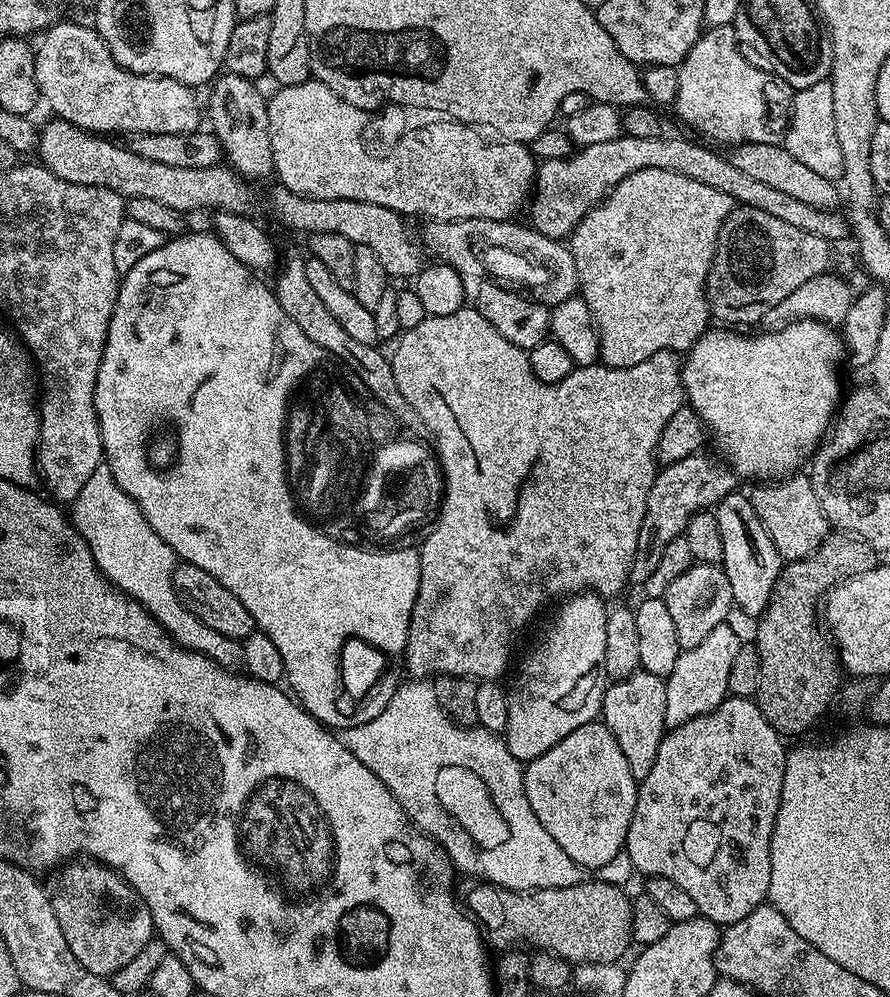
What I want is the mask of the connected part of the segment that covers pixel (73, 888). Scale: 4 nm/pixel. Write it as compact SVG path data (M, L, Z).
M80 858L75 862L68 862L59 869L60 877L56 880L56 892L51 893L51 900L55 914L58 916L58 925L66 936L69 950L90 974L112 977L115 972L122 970L126 962L138 958L142 946L153 939L152 915L142 902L142 898L124 881L124 877L113 868L106 867L91 858Z

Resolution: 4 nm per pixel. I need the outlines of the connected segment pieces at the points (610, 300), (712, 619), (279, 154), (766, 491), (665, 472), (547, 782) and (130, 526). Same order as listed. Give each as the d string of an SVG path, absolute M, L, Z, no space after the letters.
M643 168L642 170L634 170L634 174L622 178L599 204L593 206L584 215L582 222L578 222L578 226L570 237L574 266L580 283L578 294L586 302L592 315L592 321L596 323L596 333L600 335L600 360L609 368L629 368L638 362L646 362L646 358L650 358L650 354L658 354L659 352L687 353L692 344L698 342L698 338L709 331L710 313L708 311L708 296L704 293L704 287L714 258L718 230L725 218L732 213L733 207L734 201L730 198L730 194L722 194L722 190L714 190L714 186L706 186L706 182L686 178L686 174L675 172L673 168Z
M692 563L670 586L666 586L662 597L666 610L670 610L670 619L674 621L674 630L678 633L678 646L687 650L699 646L710 635L710 630L729 619L734 612L730 594L730 578L726 578L720 564Z
M309 78L301 84L286 84L275 89L277 92L273 96L267 97L268 113L270 114L270 146L272 147L272 167L274 176L283 187L289 188L294 194L299 196L309 196L310 198L346 198L347 200L357 200L358 202L374 202L378 206L386 206L390 210L399 212L405 218L411 216L428 215L429 221L434 220L473 220L474 218L486 218L487 220L510 220L517 214L520 207L525 207L530 193L534 188L538 160L533 155L531 147L527 144L519 144L510 138L502 138L498 130L494 130L485 124L463 124L450 114L430 110L429 108L400 108L392 110L389 116L380 116L379 111L350 106L330 86L326 86L322 81Z
M789 474L775 482L760 482L750 499L754 506L754 514L758 514L758 522L766 526L766 534L770 534L770 542L778 550L781 561L801 560L818 546L830 534L828 519L822 514L822 505L818 503L818 494L814 494L814 486L807 475Z
M704 455L682 458L673 464L663 465L657 471L654 486L650 486L650 498L646 498L646 514L642 518L642 530L632 559L630 580L633 585L642 586L646 578L650 578L664 547L674 542L674 538L684 535L684 527L694 513L715 509L720 500L737 487L738 477L727 463L715 464Z
M593 722L578 726L558 746L550 746L546 754L527 761L524 768L524 789L530 802L530 810L546 826L546 834L574 858L581 869L599 870L620 852L625 851L624 839L628 837L630 822L636 805L636 789L638 782L634 774L630 774L630 765L618 746L618 738L610 734L608 727L602 722Z
M106 466L94 470L94 474L90 474L90 479L86 481L86 486L82 486L82 490L78 490L78 498L73 500L70 505L70 519L90 546L90 550L94 554L94 562L100 568L100 573L114 587L126 593L131 600L137 600L177 644L189 648L191 652L201 652L229 670L235 669L241 663L241 641L226 638L222 634L218 634L218 630L210 630L210 626L203 624L194 614L190 614L190 610L186 610L186 606L182 606L182 602L176 597L176 592L172 588L178 557L172 553L170 546L166 546L166 542L162 542L162 538L158 538L158 534L154 534L154 526L150 526L150 522L146 522L146 514L142 514L138 502L134 502L134 498L130 498L130 494L126 494L126 490L122 490L122 486L118 486L118 482Z

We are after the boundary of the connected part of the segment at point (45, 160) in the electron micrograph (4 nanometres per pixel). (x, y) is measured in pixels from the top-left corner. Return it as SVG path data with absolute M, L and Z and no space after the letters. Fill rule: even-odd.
M50 120L38 132L38 160L66 182L78 183L80 186L108 187L125 198L158 198L158 202L163 202L181 214L196 212L199 208L241 214L253 211L252 186L245 177L239 176L227 166L202 170L162 166L162 162L150 162L150 158L142 158L128 147L115 144L112 141L115 139L85 132L83 128L66 120Z

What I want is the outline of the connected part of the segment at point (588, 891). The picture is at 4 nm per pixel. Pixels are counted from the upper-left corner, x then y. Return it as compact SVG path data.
M584 878L579 884L565 888L534 888L522 892L499 888L497 884L487 882L477 885L468 896L467 907L486 933L487 943L491 947L493 944L494 947L500 948L499 950L511 949L517 936L518 939L533 944L533 949L547 950L573 966L583 963L615 964L627 948L633 947L632 902L629 893L624 893L625 889L621 885L611 884L599 878Z

